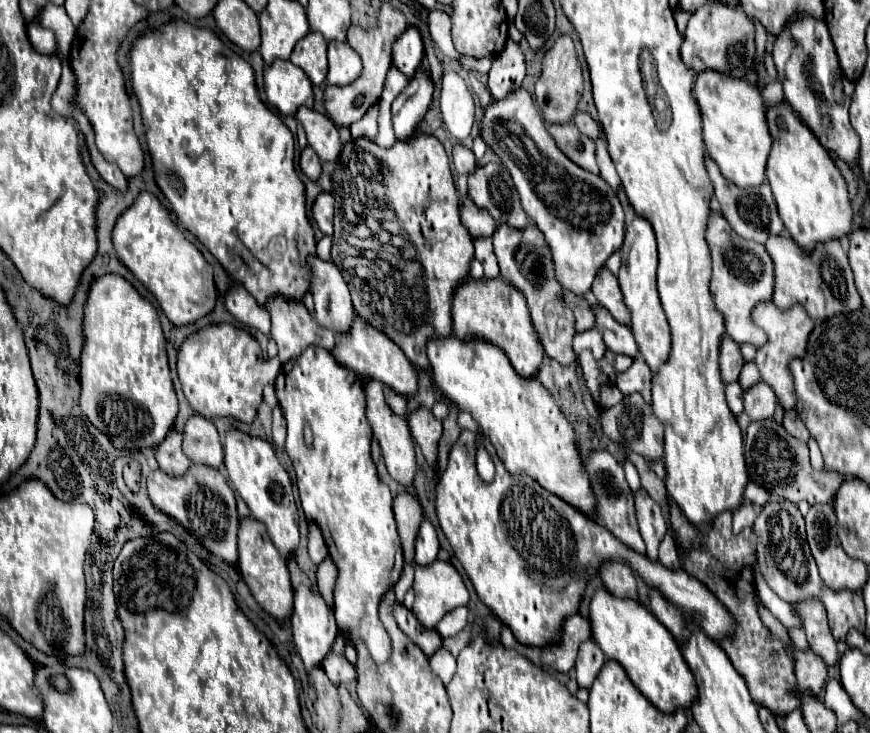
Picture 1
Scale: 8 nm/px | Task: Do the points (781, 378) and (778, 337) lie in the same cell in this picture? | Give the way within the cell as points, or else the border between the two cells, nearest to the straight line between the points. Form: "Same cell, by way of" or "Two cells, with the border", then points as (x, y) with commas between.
Same cell, by way of (777, 358)

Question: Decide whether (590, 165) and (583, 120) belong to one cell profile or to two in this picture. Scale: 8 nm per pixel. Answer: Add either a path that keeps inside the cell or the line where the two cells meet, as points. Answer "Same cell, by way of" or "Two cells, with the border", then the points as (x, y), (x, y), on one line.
Two cells, with the border (572, 121), (572, 123), (575, 123), (575, 126), (583, 134), (586, 134), (587, 136), (589, 136), (589, 138), (595, 140)

